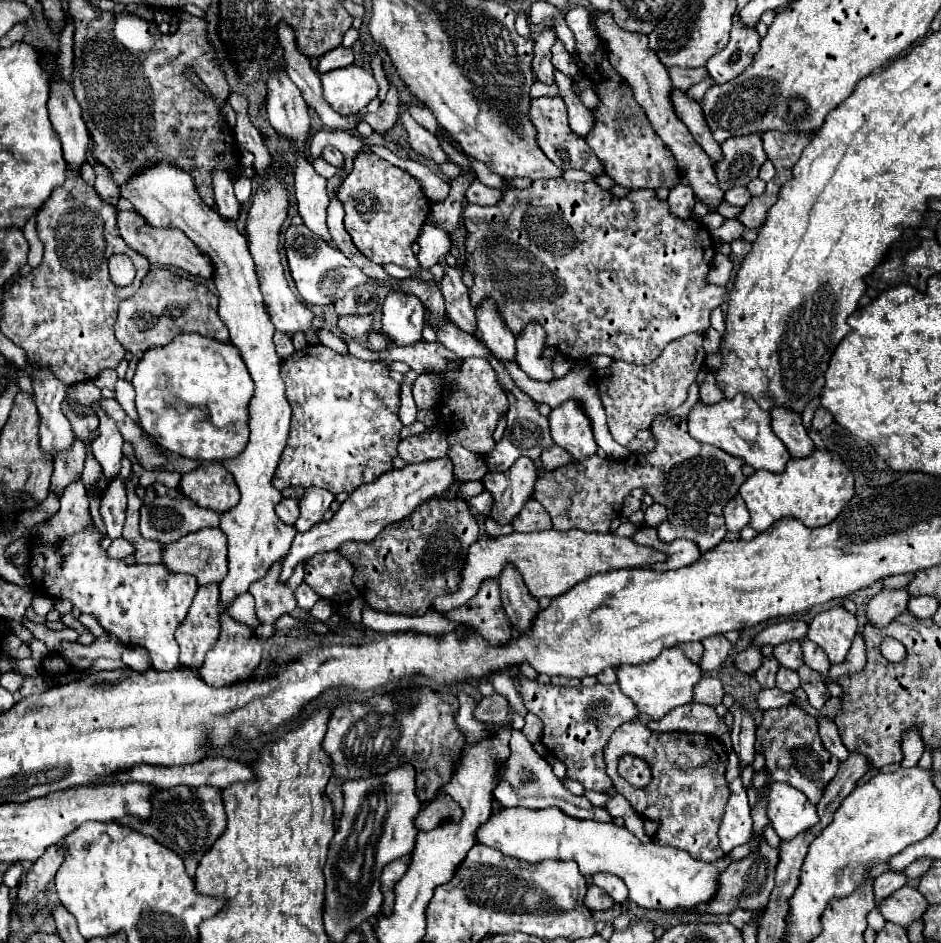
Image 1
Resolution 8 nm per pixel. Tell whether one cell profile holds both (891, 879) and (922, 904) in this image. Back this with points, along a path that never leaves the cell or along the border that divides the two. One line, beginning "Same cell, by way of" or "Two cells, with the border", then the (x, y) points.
Two cells, with the border (878, 905), (908, 884)

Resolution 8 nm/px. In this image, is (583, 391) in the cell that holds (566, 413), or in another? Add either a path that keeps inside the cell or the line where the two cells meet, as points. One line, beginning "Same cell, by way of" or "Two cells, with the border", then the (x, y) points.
Two cells, with the border (552, 409), (560, 407), (562, 403), (571, 400), (577, 402), (591, 423), (597, 448)

